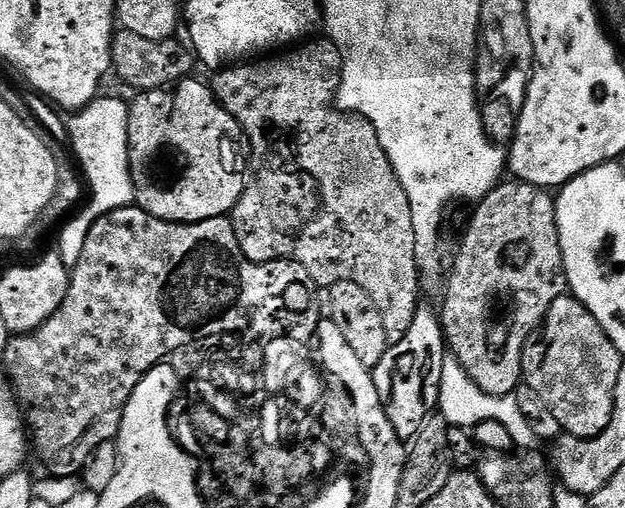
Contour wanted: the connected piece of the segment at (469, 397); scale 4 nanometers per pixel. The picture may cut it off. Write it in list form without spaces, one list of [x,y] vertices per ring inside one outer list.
[[[452,357],[443,358],[442,371],[437,375],[436,383],[438,383],[437,410],[446,418],[447,424],[451,428],[472,429],[480,421],[500,421],[500,425],[504,425],[504,429],[508,429],[508,433],[512,433],[515,448],[534,449],[539,446],[540,441],[536,437],[536,433],[532,433],[532,425],[528,425],[528,421],[524,421],[524,413],[520,413],[517,394],[489,395],[484,393],[480,389],[480,385],[476,385],[476,381],[472,381],[472,377],[468,377],[468,373],[462,368],[460,361],[456,361]]]

